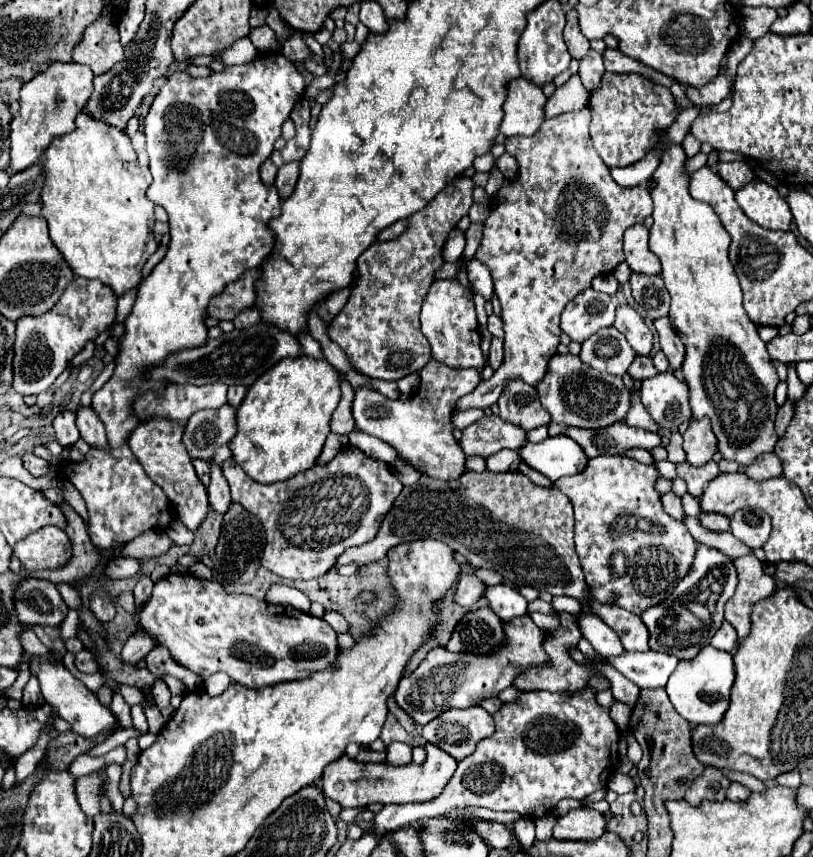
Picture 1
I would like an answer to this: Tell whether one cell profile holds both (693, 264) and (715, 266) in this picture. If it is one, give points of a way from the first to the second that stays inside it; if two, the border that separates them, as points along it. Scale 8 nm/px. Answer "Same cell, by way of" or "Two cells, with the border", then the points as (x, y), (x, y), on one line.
Same cell, by way of (707, 271)

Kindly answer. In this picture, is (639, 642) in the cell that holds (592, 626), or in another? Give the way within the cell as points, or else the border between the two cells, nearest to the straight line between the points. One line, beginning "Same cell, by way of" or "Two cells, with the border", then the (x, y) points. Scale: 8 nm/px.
Two cells, with the border (587, 610), (590, 613), (596, 614), (607, 626), (610, 626), (617, 633), (624, 651)

